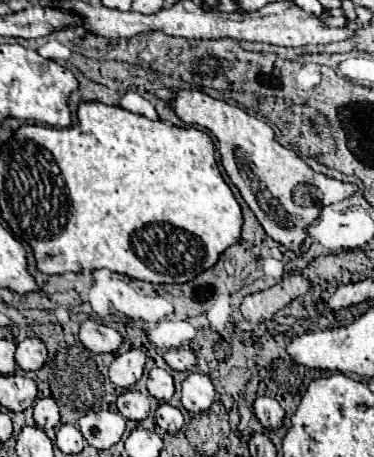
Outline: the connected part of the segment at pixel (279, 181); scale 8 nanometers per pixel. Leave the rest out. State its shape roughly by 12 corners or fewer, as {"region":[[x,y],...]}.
{"region":[[200,90],[182,122],[222,166],[266,234],[294,252],[322,206],[358,190],[314,172],[266,122]]}

